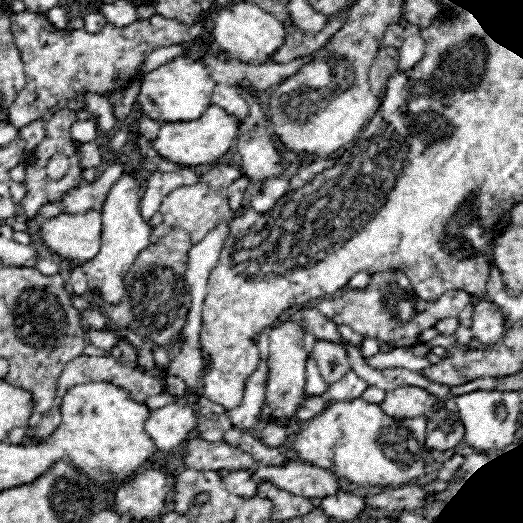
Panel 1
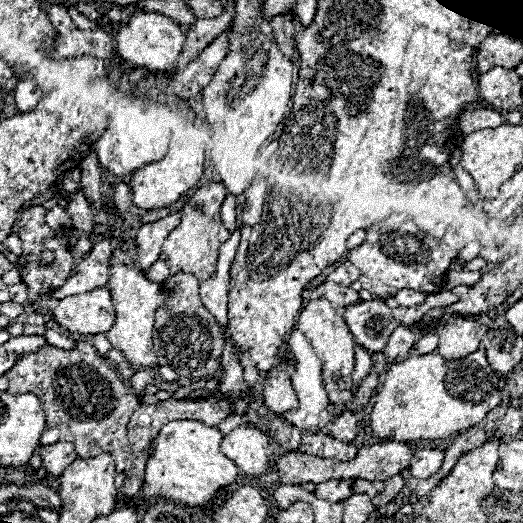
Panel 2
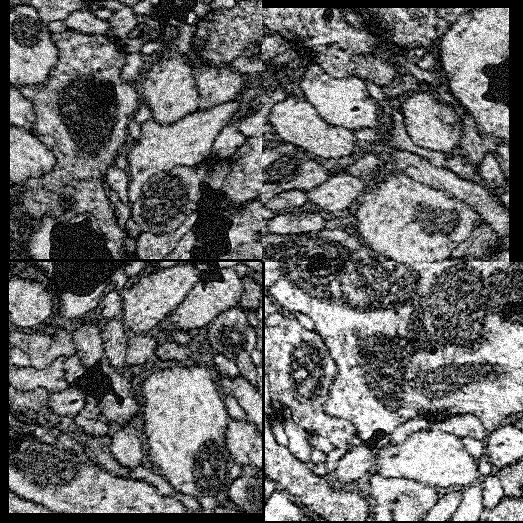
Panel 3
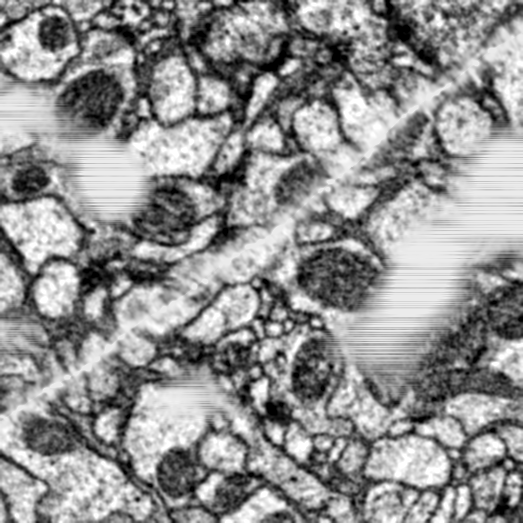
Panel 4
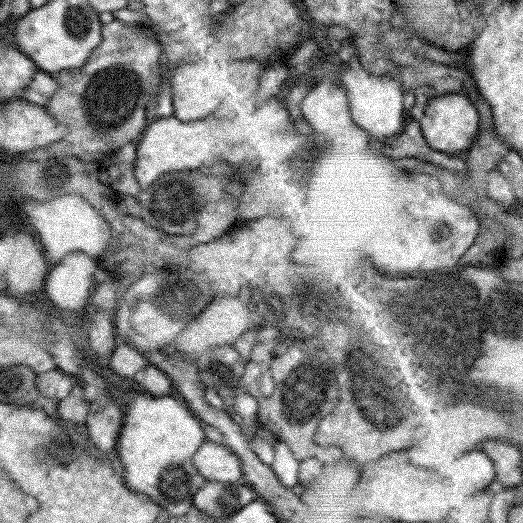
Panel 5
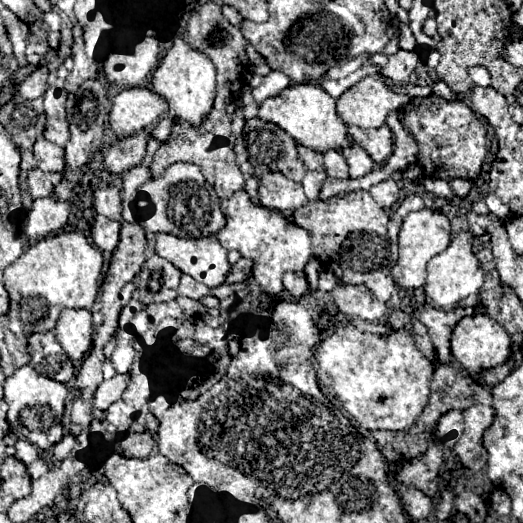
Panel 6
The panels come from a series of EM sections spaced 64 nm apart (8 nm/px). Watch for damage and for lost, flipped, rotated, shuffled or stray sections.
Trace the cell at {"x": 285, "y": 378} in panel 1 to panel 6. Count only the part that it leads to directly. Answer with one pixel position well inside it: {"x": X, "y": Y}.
{"x": 204, "y": 259}

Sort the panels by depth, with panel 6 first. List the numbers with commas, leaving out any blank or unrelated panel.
6, 5, 4, 3, 2, 1

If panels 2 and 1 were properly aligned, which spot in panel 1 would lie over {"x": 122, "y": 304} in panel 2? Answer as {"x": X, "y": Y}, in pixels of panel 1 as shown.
{"x": 109, "y": 239}

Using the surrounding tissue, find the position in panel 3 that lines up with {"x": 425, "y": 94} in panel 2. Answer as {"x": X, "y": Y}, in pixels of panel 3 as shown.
{"x": 467, "y": 383}

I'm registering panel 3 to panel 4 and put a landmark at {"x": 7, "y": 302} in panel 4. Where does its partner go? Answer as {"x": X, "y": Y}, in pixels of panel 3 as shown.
{"x": 34, "y": 314}

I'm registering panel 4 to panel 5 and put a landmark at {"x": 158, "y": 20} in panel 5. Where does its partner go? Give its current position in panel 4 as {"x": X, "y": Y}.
{"x": 133, "y": 19}

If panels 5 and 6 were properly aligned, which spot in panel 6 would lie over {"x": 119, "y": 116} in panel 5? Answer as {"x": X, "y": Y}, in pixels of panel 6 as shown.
{"x": 304, "y": 55}

